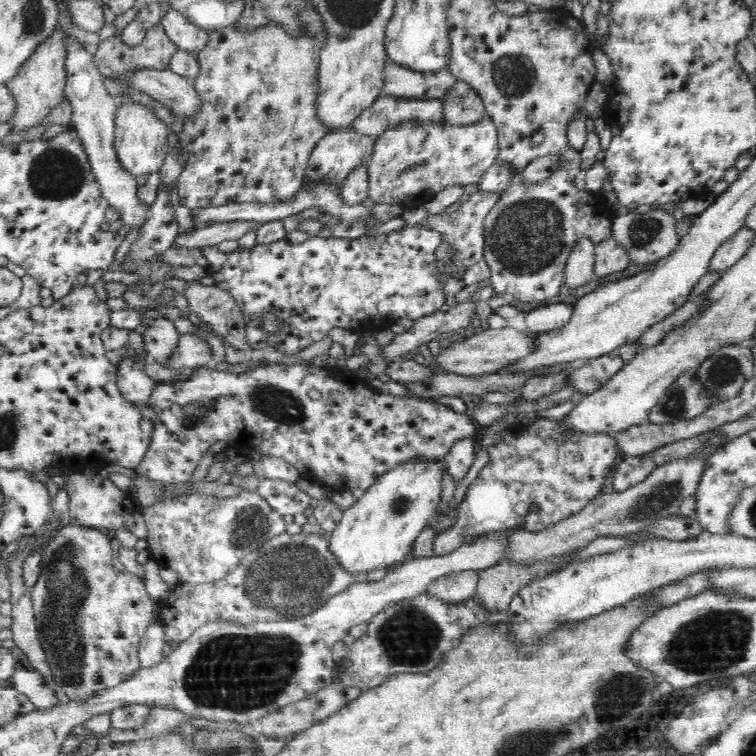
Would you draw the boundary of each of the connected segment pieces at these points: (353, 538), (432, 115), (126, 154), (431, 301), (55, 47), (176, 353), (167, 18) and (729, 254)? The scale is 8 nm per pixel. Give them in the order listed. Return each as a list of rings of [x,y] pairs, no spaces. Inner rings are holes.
[[[410,460],[381,476],[354,505],[343,511],[328,546],[336,562],[354,579],[378,568],[394,568],[411,557],[415,540],[441,502],[444,464]]]
[[[380,94],[370,108],[363,110],[350,127],[370,136],[379,137],[382,132],[406,120],[413,122],[443,122],[441,100],[404,99]]]
[[[134,101],[119,103],[113,143],[120,166],[134,178],[158,173],[168,156],[169,133],[170,129],[154,115],[150,106]]]
[[[418,224],[414,226],[407,226],[402,230],[391,232],[389,234],[380,234],[380,236],[362,236],[356,239],[342,239],[335,238],[334,236],[326,238],[322,236],[312,236],[302,242],[302,244],[291,244],[288,239],[278,240],[273,244],[268,245],[255,245],[252,249],[236,249],[232,254],[227,256],[223,266],[216,270],[214,278],[216,281],[213,286],[220,288],[220,290],[226,291],[230,297],[234,298],[234,302],[240,307],[245,327],[244,327],[244,340],[245,344],[242,345],[248,347],[248,349],[258,350],[264,348],[274,348],[276,352],[284,354],[284,356],[297,356],[300,350],[304,350],[312,342],[318,342],[322,340],[334,330],[334,328],[345,327],[347,329],[357,328],[363,326],[366,323],[375,324],[376,318],[378,320],[390,320],[394,322],[399,318],[410,318],[412,321],[418,320],[423,316],[434,314],[445,302],[445,294],[443,290],[443,284],[439,280],[440,273],[435,267],[435,251],[442,243],[442,237],[438,232],[426,230],[426,228],[418,227]],[[275,319],[278,320],[278,331],[266,331],[265,320]]]
[[[57,27],[54,34],[49,36],[44,43],[39,44],[34,54],[22,64],[18,74],[7,82],[9,93],[15,102],[14,112],[7,120],[7,123],[10,124],[10,134],[22,134],[22,132],[32,130],[66,97],[66,69],[64,66],[66,51],[65,42],[63,42],[65,36],[62,28]]]
[[[179,334],[177,345],[166,364],[170,370],[187,372],[212,363],[212,349],[199,335]]]
[[[170,9],[161,21],[166,34],[178,45],[178,48],[198,55],[208,42],[210,33],[191,24],[180,12]]]
[[[743,227],[716,250],[707,271],[712,272],[712,274],[718,272],[718,274],[722,275],[728,268],[734,267],[734,264],[737,264],[751,248],[754,238],[755,233]]]

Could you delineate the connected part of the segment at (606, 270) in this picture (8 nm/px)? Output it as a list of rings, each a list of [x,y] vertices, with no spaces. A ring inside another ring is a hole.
[[[606,240],[597,245],[594,250],[596,278],[606,278],[614,272],[622,272],[630,265],[626,251],[618,245],[618,240]]]

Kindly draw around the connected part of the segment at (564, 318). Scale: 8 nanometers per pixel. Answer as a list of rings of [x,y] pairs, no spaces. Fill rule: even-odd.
[[[568,303],[539,304],[538,307],[527,312],[526,328],[530,333],[550,332],[568,324],[572,313],[573,305]]]

